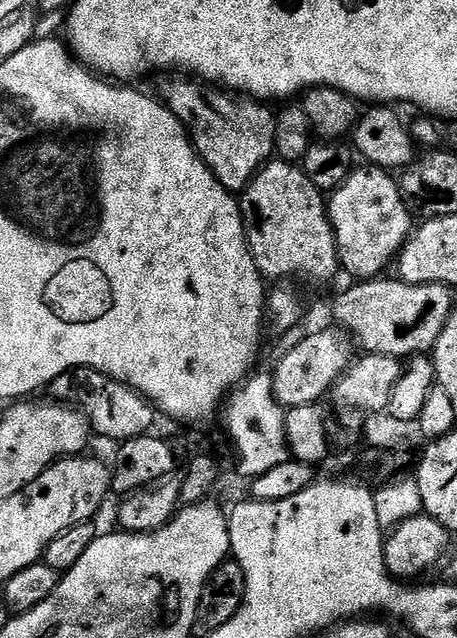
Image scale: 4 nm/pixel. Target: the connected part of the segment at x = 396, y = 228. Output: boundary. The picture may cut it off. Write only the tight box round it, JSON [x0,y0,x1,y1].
[328,165,415,281]

